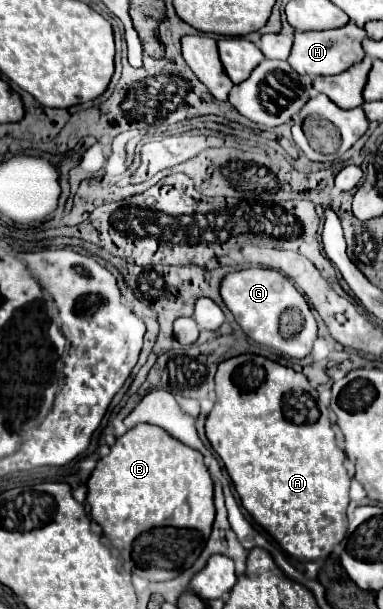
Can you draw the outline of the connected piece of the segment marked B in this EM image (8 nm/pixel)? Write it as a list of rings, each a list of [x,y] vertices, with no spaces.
[[[138,424],[128,430],[110,448],[110,454],[98,462],[88,478],[88,504],[92,518],[102,526],[112,548],[118,550],[130,572],[150,582],[170,580],[190,568],[204,550],[214,522],[212,478],[202,454],[152,424]]]

